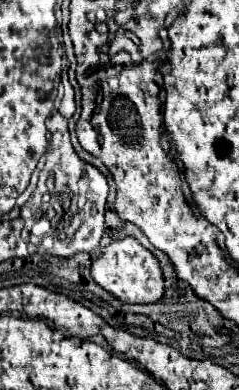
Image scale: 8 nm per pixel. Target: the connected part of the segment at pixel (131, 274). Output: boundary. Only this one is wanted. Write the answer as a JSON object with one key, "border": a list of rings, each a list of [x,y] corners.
{"border":[[[123,238],[105,246],[101,256],[91,266],[91,276],[103,290],[111,292],[121,302],[151,304],[157,302],[165,292],[165,278],[157,258],[149,250],[145,250],[135,238]]]}

